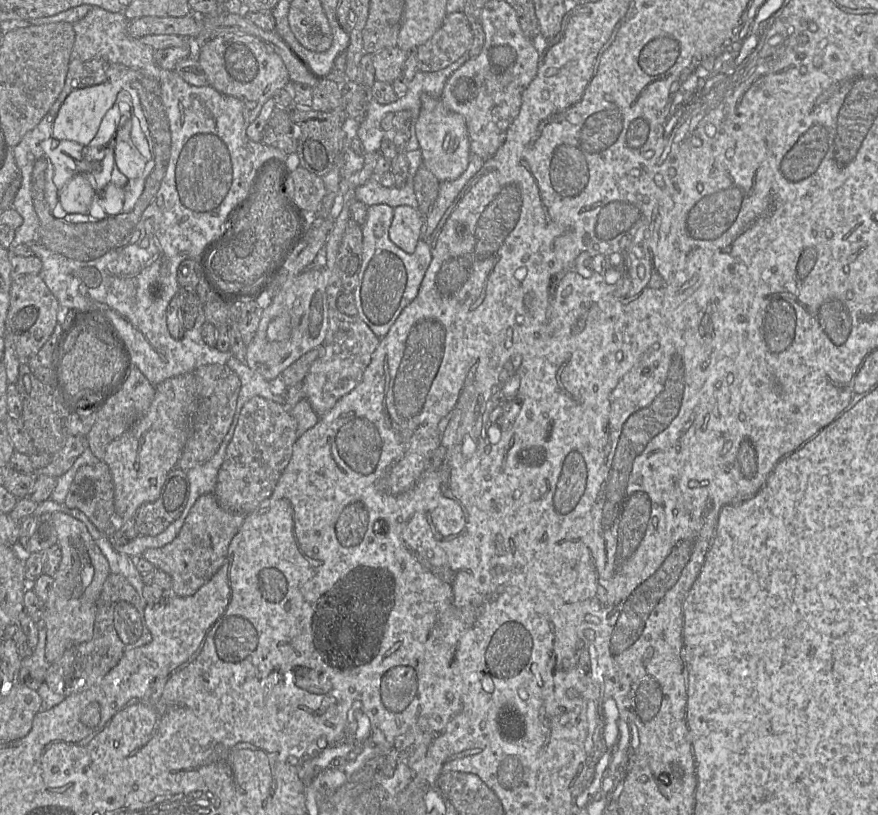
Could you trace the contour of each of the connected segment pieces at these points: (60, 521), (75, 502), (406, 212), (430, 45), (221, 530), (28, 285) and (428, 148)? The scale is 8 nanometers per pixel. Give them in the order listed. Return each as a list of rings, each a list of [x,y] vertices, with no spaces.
[[[60,511],[52,514],[52,520],[62,558],[54,574],[48,600],[44,604],[47,631],[45,657],[49,663],[60,659],[68,648],[87,642],[93,637],[96,602],[111,573],[106,557],[80,520]]]
[[[100,460],[96,464],[81,466],[64,504],[83,512],[103,532],[110,516],[115,513],[114,485],[108,465]]]
[[[402,205],[394,208],[389,238],[399,248],[412,254],[421,238],[423,216],[416,208]]]
[[[463,12],[447,14],[441,27],[415,50],[418,70],[435,72],[458,60],[470,48],[473,34]]]
[[[204,494],[191,508],[175,539],[165,546],[145,550],[142,557],[172,578],[169,593],[179,597],[191,596],[221,568],[230,542],[241,528],[246,515],[228,511],[219,505],[214,494]]]
[[[39,274],[14,277],[5,322],[5,340],[11,340],[18,358],[27,361],[47,342],[62,315],[62,307]]]
[[[423,93],[420,101],[421,109],[415,123],[415,132],[423,165],[440,182],[455,180],[467,169],[470,157],[470,139],[465,119],[447,109],[440,98]]]

